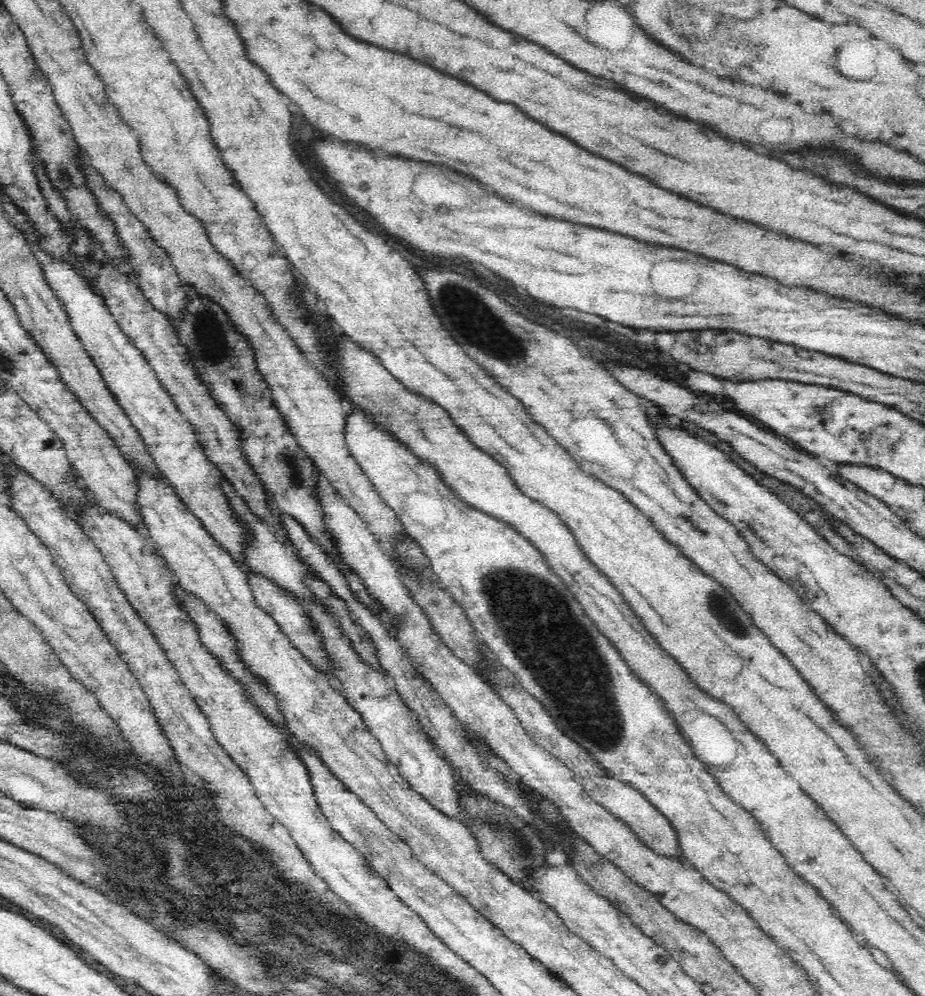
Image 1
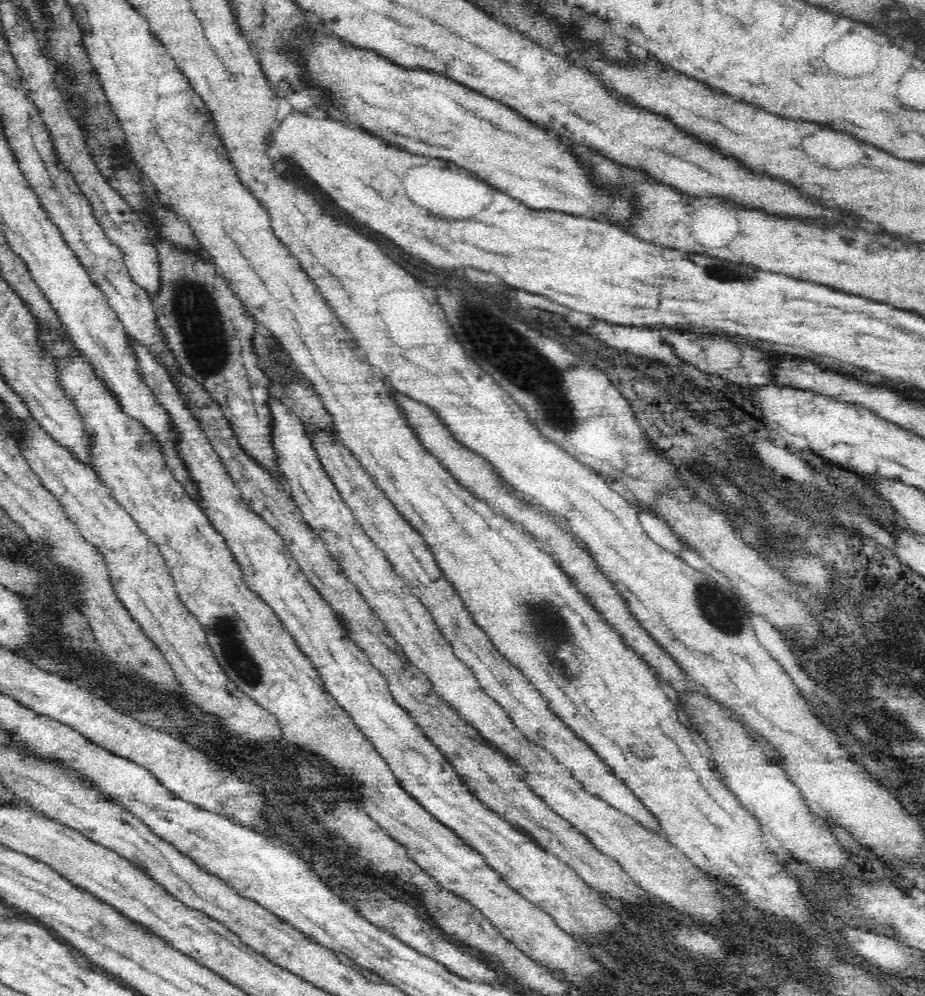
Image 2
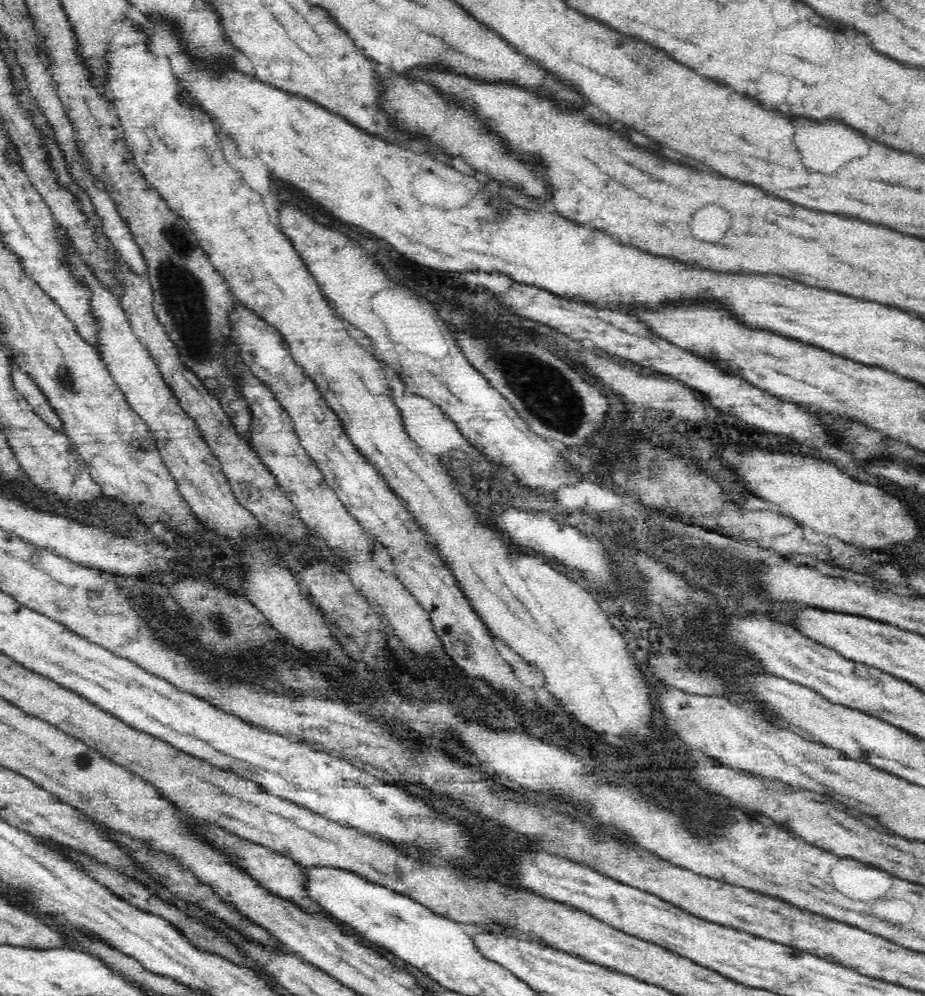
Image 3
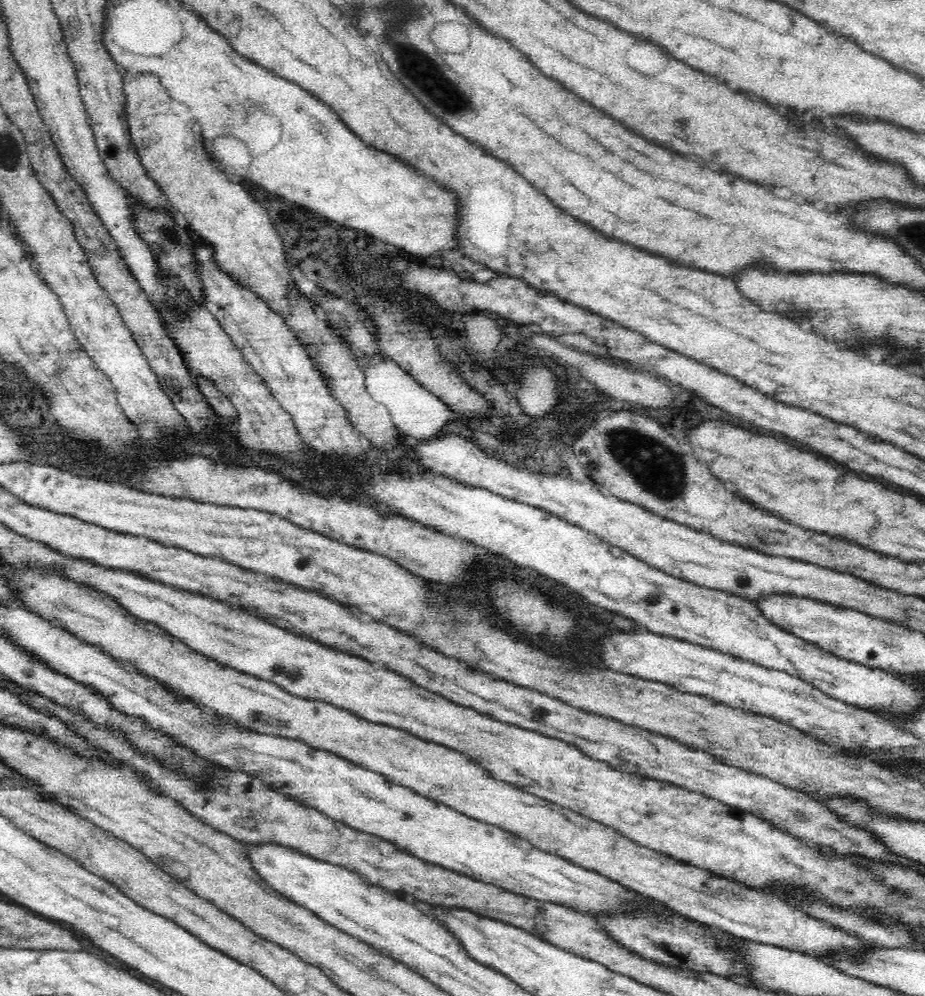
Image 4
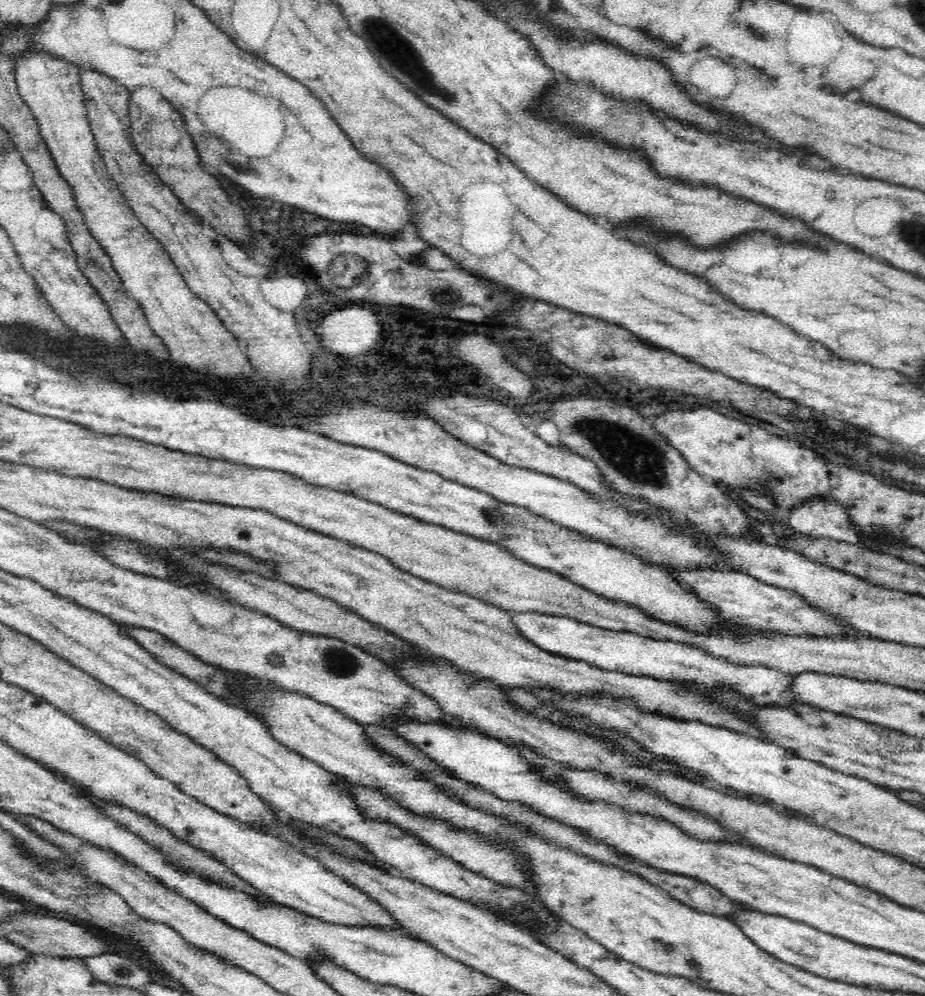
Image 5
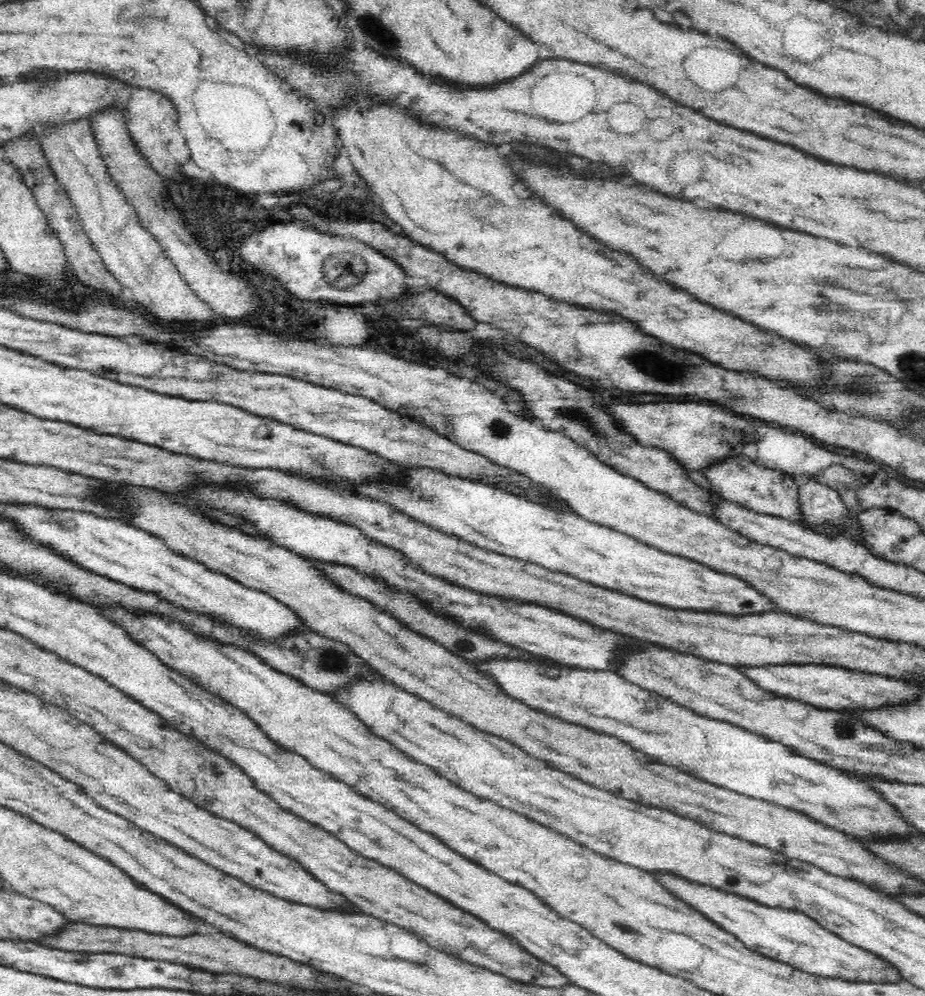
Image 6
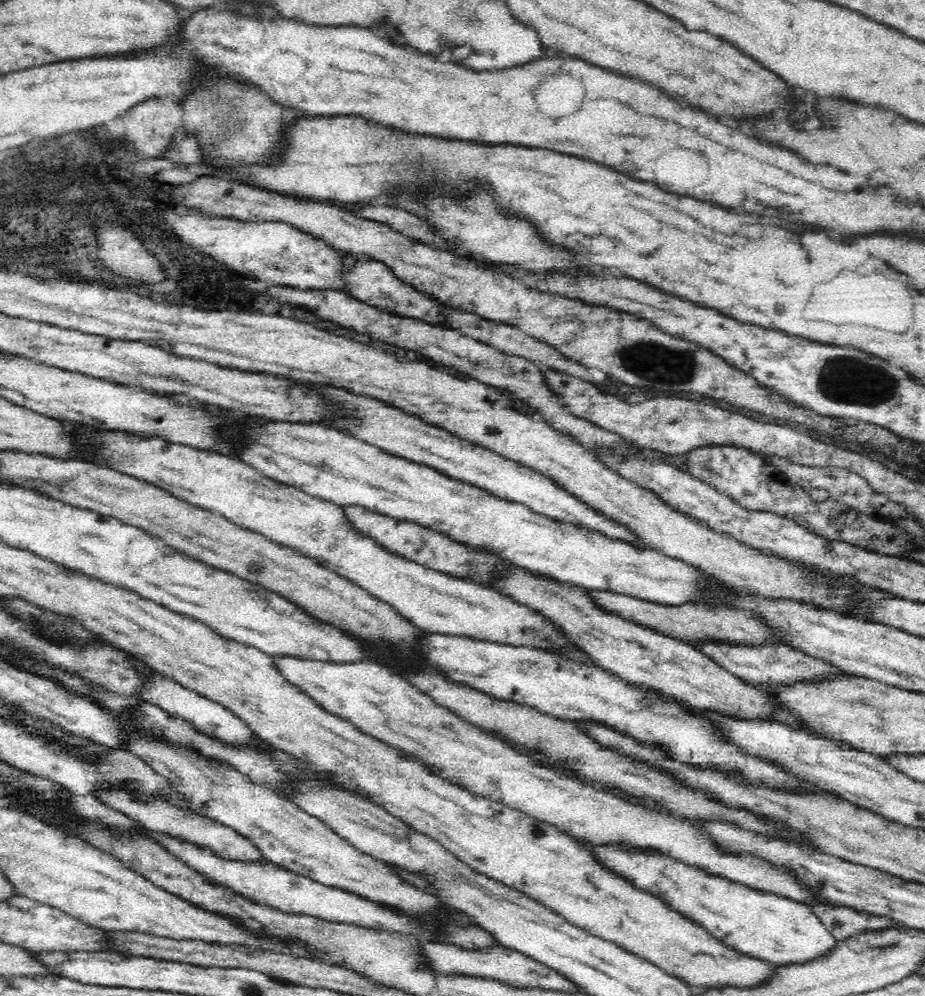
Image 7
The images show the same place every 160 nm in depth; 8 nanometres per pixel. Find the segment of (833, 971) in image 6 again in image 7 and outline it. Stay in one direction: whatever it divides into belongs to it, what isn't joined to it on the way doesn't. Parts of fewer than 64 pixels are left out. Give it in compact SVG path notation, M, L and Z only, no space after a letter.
M576 840L586 847L592 847L596 857L609 869L614 869L617 874L629 878L637 887L647 890L662 898L673 910L684 914L686 917L704 926L713 936L722 940L731 948L738 949L751 957L763 959L768 963L779 966L790 966L790 964L808 964L814 960L824 958L832 950L839 946L839 942L822 925L820 919L808 909L806 905L794 903L792 900L782 899L768 893L752 891L752 888L744 887L737 883L730 883L718 876L708 875L704 870L688 867L677 860L657 854L657 852L627 852L619 846L591 846L585 840Z

